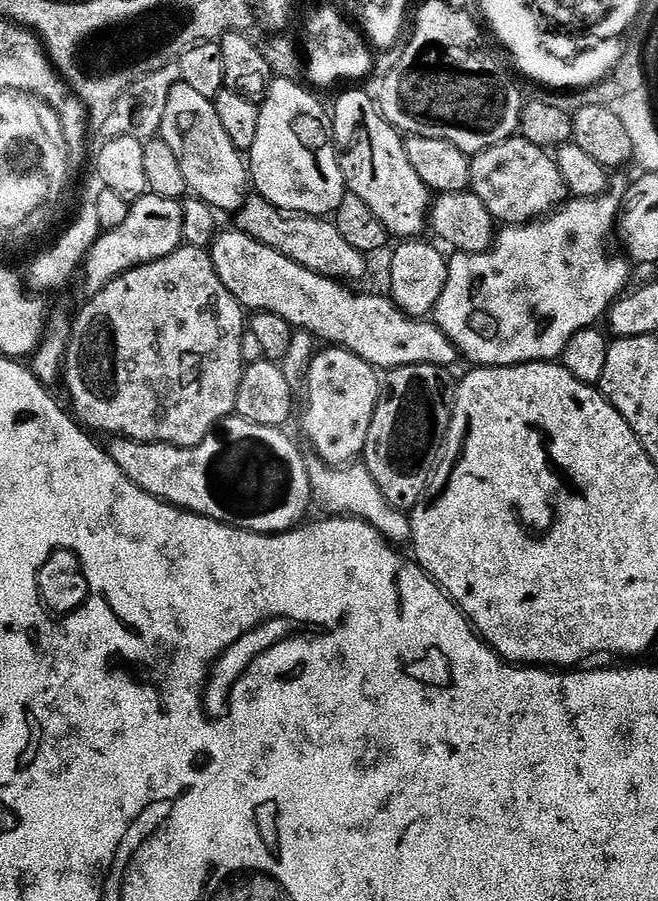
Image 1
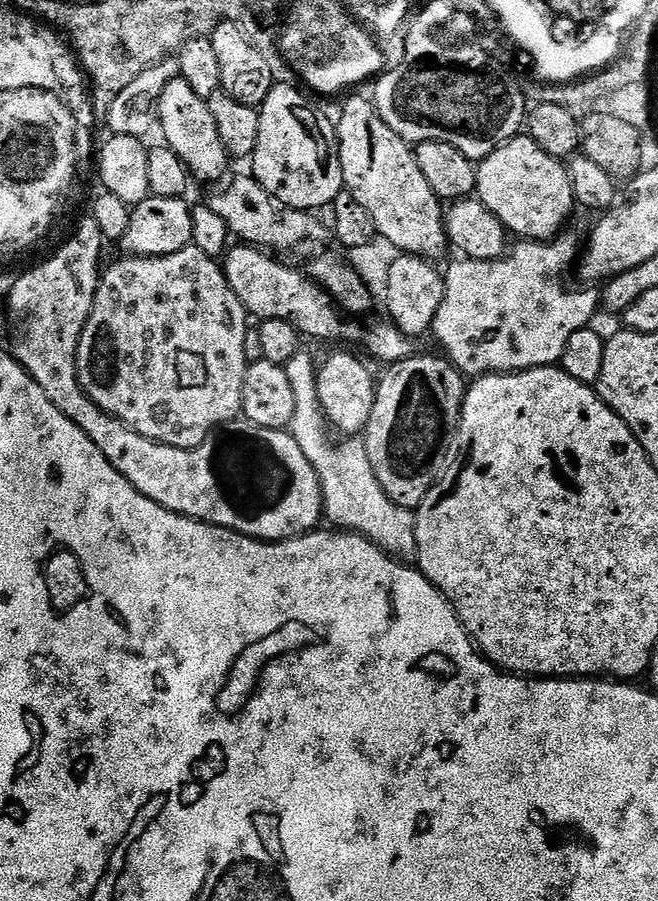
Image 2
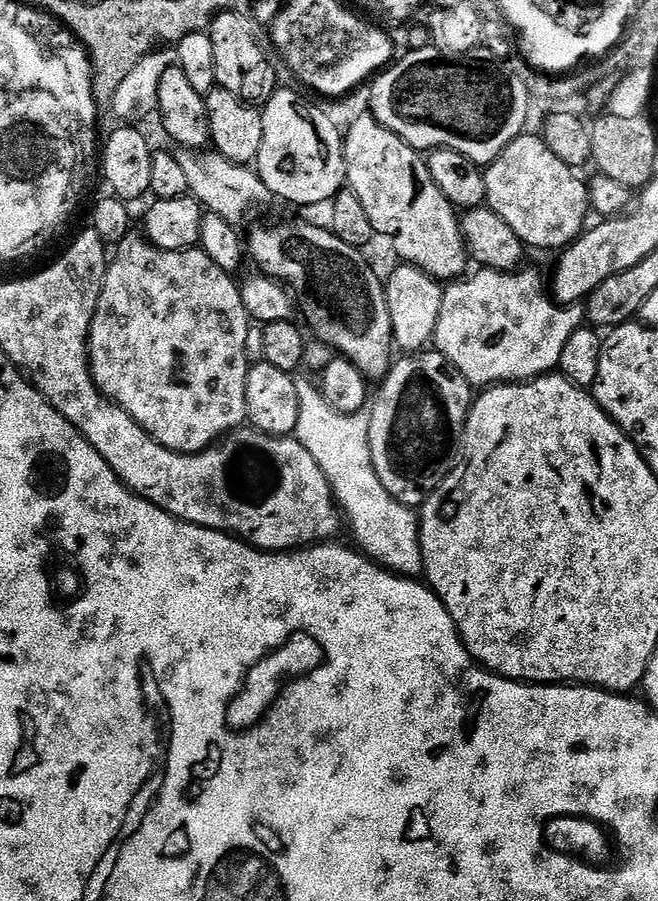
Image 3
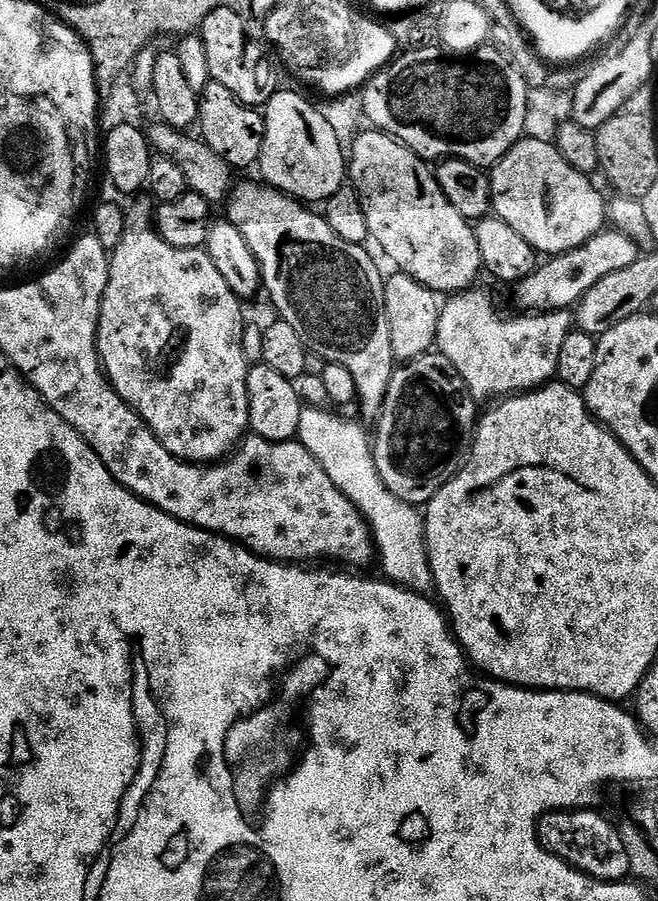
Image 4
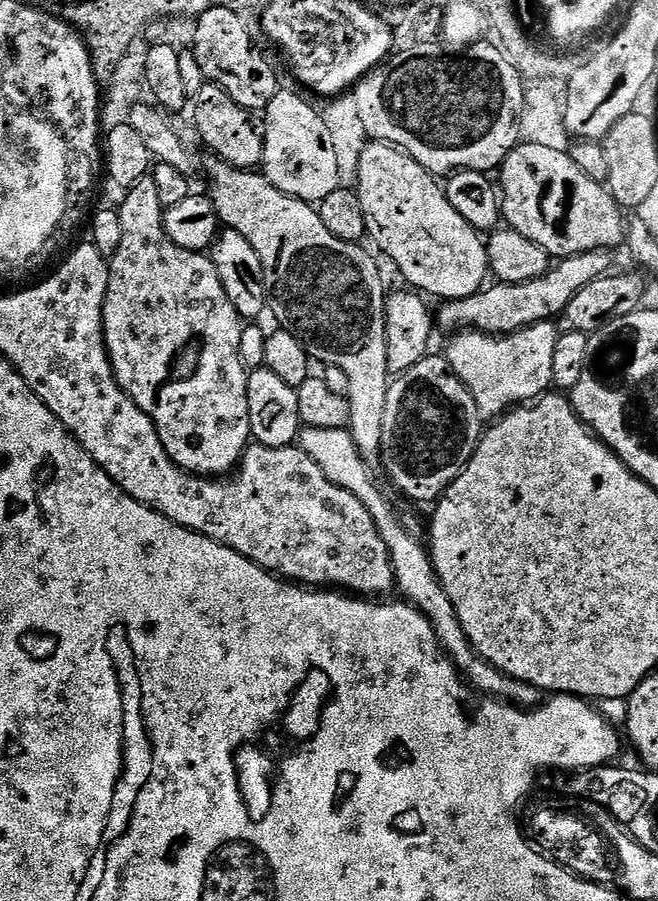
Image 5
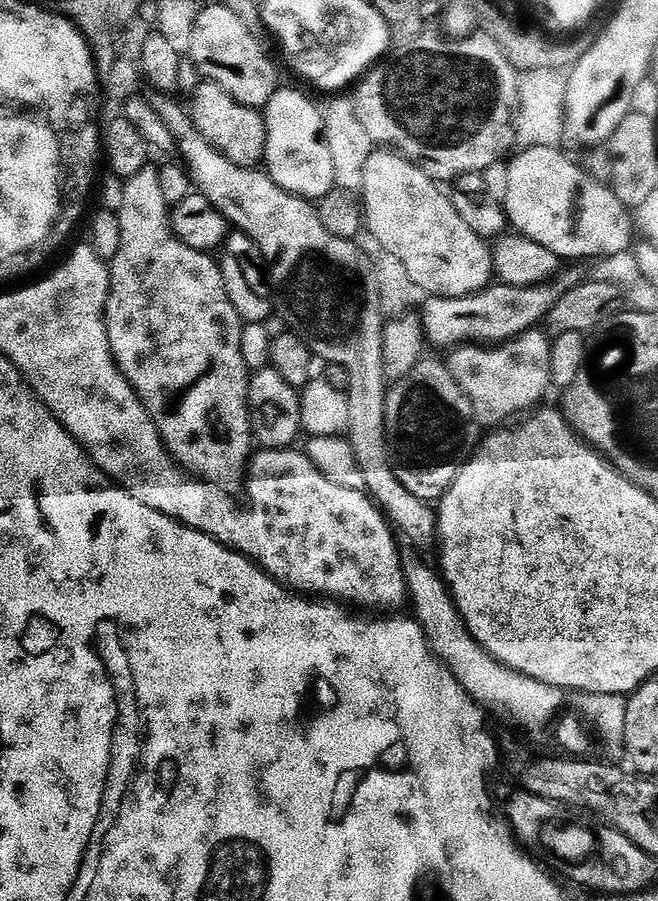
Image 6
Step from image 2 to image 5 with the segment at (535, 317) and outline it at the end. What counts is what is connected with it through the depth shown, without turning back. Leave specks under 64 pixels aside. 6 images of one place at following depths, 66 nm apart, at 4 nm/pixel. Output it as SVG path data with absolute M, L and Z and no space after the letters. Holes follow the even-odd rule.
M544 320L541 324L532 324L518 332L509 332L506 336L490 336L487 332L475 330L460 330L453 336L456 337L449 342L446 355L454 374L464 383L466 390L470 390L474 406L478 406L481 421L495 422L513 408L539 400L553 387L554 346L558 346L560 337L557 325L553 321Z

